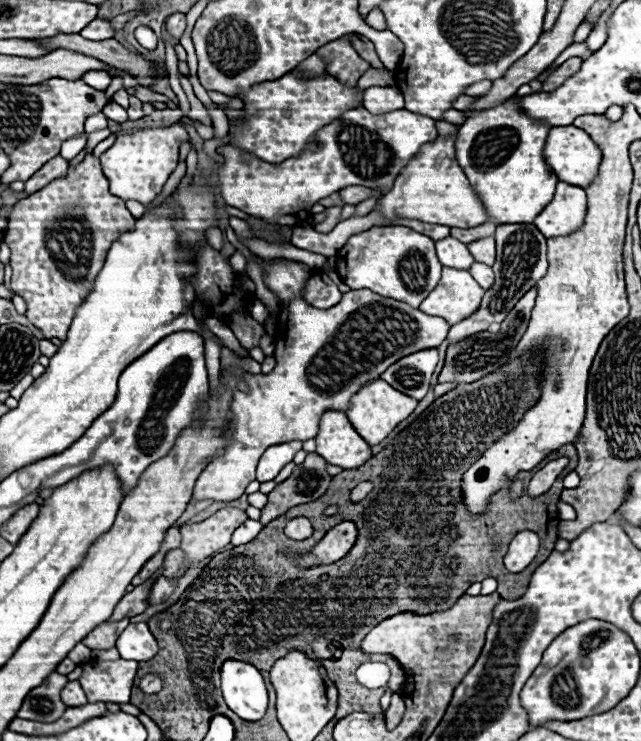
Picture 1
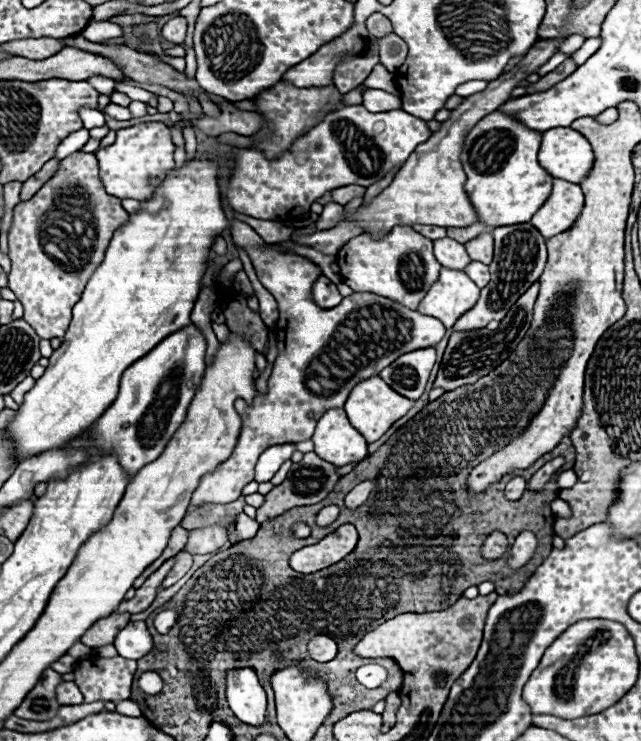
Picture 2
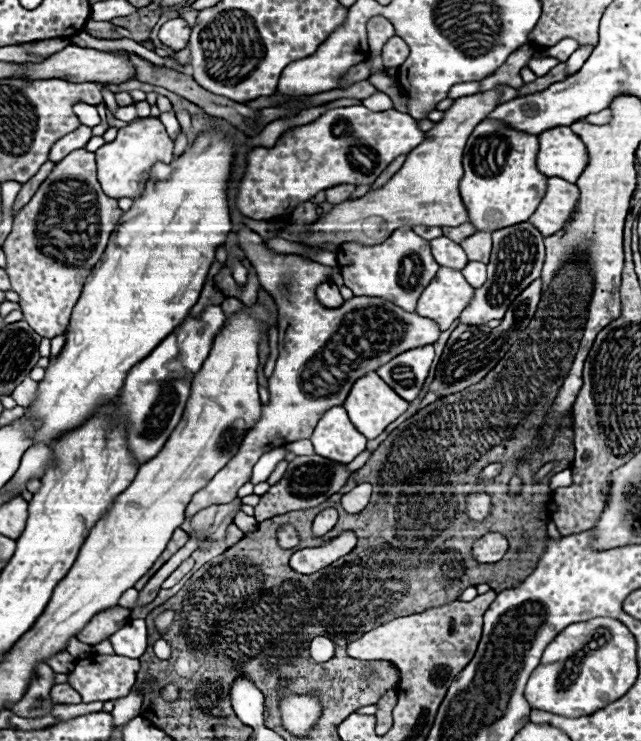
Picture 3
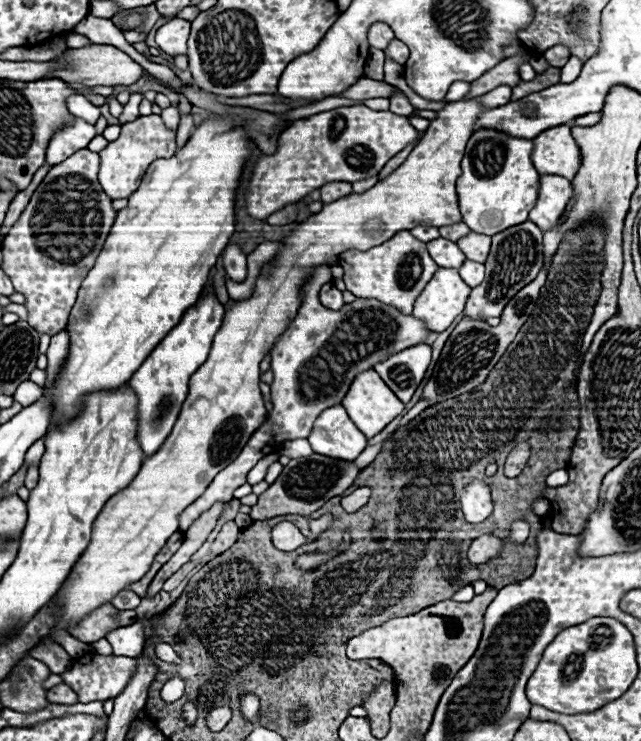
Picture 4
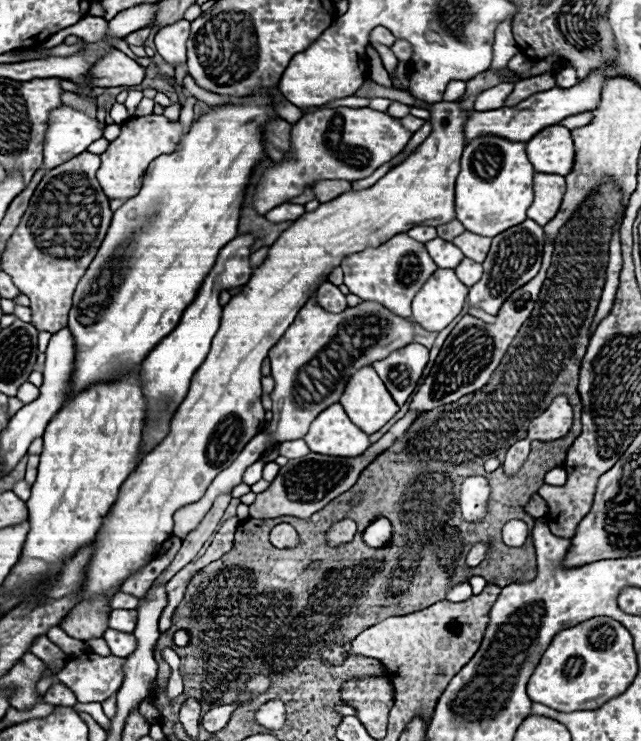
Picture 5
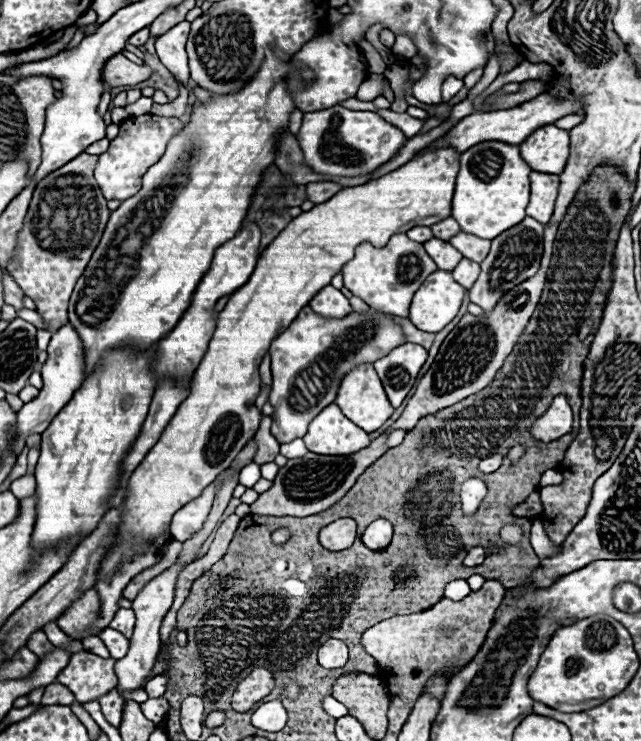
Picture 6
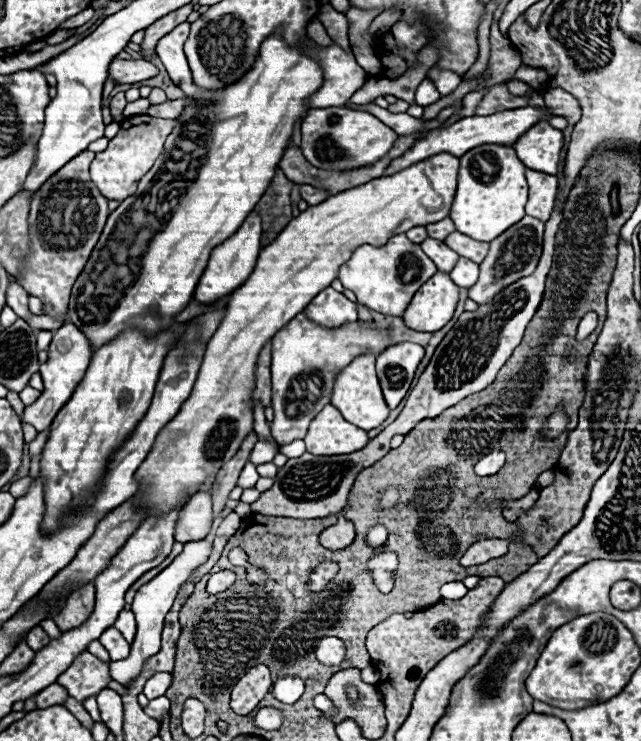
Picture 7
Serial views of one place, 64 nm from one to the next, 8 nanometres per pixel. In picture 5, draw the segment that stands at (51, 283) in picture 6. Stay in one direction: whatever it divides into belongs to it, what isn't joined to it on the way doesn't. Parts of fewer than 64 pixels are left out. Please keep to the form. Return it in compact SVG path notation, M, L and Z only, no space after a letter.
M84 152L46 172L2 256L2 270L30 298L32 324L40 332L54 334L66 326L74 288L110 226L112 210L94 178L98 166L100 158Z

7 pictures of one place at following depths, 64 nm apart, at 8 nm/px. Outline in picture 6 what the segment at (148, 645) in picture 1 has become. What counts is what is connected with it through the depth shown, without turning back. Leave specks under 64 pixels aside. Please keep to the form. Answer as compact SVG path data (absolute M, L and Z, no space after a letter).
M112 628L102 630L100 640L106 644L110 656L116 660L123 658L130 648L130 640L124 634L120 634L118 630L112 630Z

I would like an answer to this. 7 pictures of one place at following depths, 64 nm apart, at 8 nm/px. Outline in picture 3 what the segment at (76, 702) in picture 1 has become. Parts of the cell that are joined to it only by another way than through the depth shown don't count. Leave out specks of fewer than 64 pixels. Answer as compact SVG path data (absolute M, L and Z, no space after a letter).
M56 684L50 690L50 698L58 704L58 702L82 702L80 694L70 686L70 684Z

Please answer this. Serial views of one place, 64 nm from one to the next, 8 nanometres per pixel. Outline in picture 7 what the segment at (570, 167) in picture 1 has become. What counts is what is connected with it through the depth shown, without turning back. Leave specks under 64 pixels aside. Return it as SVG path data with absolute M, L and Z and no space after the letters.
M540 120L528 132L524 132L518 142L514 142L514 150L526 168L556 174L562 144L562 132L552 128L546 120Z

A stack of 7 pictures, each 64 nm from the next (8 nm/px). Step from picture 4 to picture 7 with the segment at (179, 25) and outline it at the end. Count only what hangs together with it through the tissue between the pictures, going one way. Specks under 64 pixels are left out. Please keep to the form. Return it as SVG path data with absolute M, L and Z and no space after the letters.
M184 22L182 26L176 26L170 34L160 38L160 42L156 46L156 54L162 60L162 64L166 66L172 82L178 88L182 88L184 94L192 97L192 94L198 92L198 86L192 82L190 68L188 68L184 50L182 50L182 46L184 46L184 42L188 38L188 32L190 32L190 24L188 22Z

